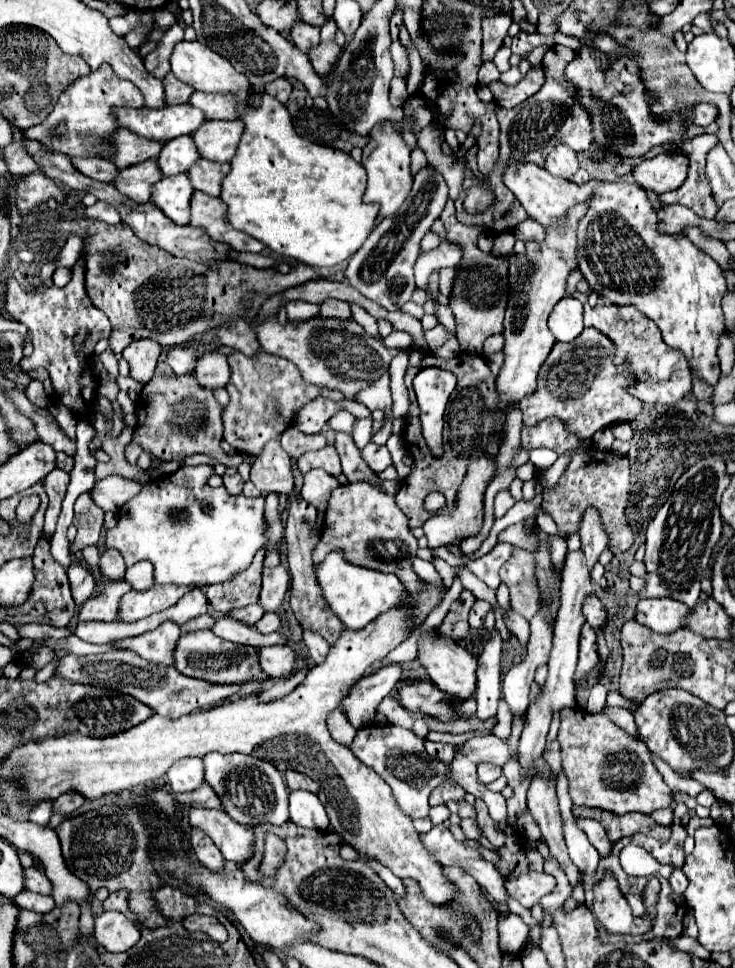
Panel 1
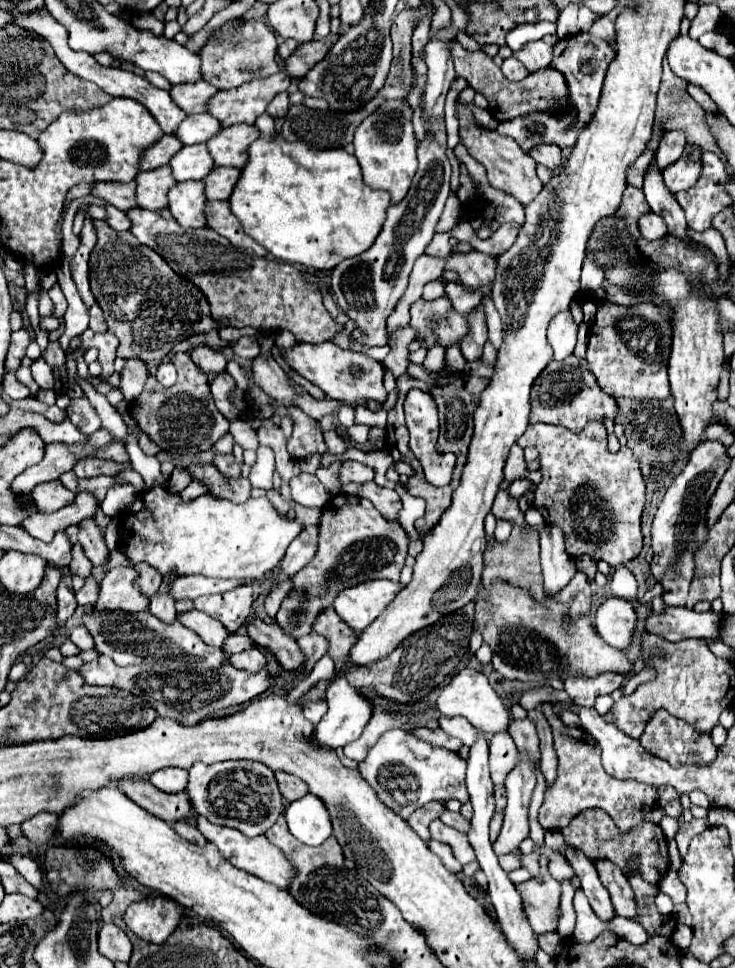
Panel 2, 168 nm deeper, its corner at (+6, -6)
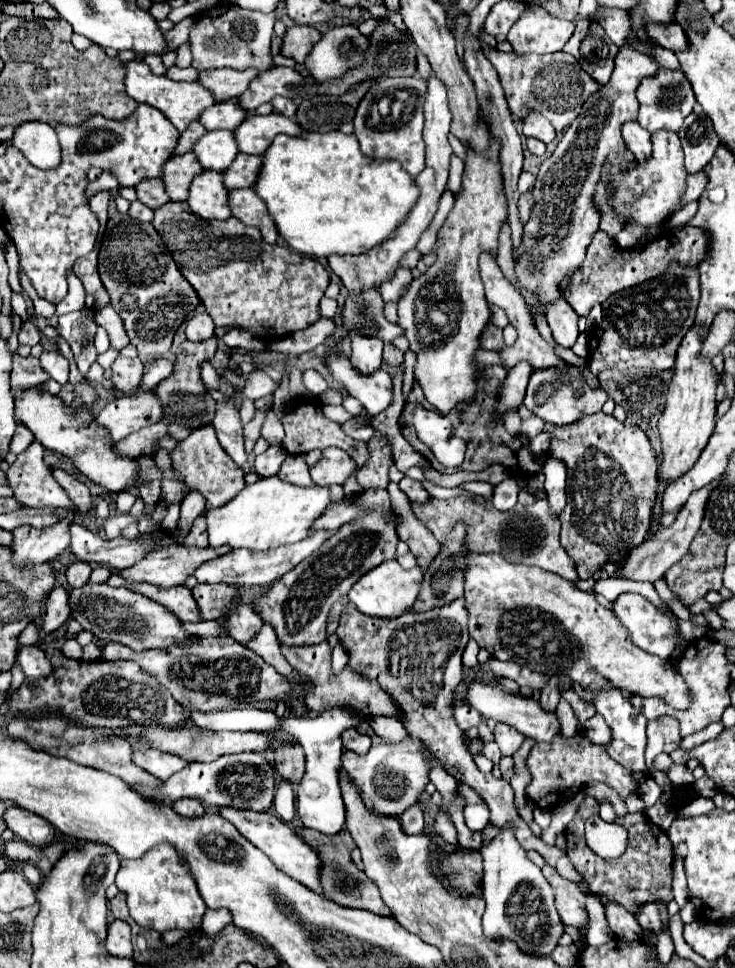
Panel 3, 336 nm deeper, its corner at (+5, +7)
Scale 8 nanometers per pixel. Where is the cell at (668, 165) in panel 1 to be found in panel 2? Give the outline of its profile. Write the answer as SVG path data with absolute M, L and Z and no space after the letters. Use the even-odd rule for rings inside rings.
M686 142L682 156L672 166L662 170L664 184L674 194L680 190L688 190L694 186L694 182L698 182L700 170L702 170L702 148Z

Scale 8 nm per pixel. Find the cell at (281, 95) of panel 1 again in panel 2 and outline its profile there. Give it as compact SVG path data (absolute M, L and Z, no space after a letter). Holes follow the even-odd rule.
M284 92L284 94L278 94L270 104L268 104L268 114L272 116L272 118L284 118L286 116L286 112L288 112L288 108L290 108L290 102L288 102L288 94Z

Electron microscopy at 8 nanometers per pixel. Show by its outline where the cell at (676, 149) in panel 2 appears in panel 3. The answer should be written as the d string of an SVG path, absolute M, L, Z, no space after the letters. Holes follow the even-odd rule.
M655 131L651 137L653 155L647 165L637 165L627 173L611 177L613 185L613 207L625 217L625 221L637 221L643 225L655 225L665 221L673 209L679 205L679 199L685 189L685 169L683 169L683 149L677 133L673 131Z

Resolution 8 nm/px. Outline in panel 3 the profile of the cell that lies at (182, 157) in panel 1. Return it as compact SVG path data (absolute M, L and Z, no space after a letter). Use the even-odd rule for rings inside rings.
M209 131L193 143L191 153L197 157L203 169L223 171L235 159L237 145L231 131Z

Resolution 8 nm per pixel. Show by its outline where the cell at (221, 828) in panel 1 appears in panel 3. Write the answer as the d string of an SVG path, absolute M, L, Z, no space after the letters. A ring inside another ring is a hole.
M223 807L219 811L219 815L227 821L233 823L233 827L249 841L253 843L257 849L261 849L273 863L277 869L281 869L283 873L287 873L289 877L293 877L295 881L307 885L309 889L321 893L321 887L319 887L319 859L317 859L317 853L307 847L295 833L289 825L285 825L275 813L251 813L251 811L245 811L245 809L227 809Z

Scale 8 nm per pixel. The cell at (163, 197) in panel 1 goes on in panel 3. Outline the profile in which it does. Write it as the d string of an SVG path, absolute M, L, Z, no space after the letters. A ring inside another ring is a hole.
M203 171L193 177L189 185L187 205L191 211L203 219L227 219L231 217L227 205L227 189L223 185L221 173Z

